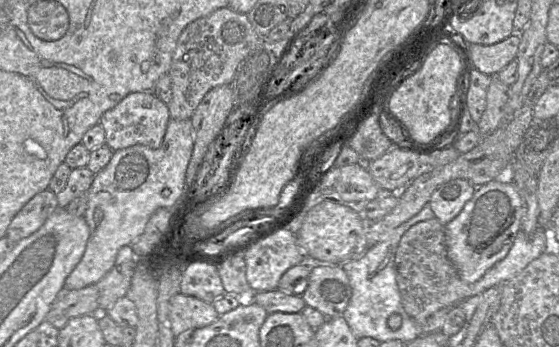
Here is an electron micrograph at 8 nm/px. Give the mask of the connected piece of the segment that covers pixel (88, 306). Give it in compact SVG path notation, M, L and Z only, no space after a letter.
M96 284L77 290L62 288L45 320L60 330L73 317L102 313L99 312L98 296Z

